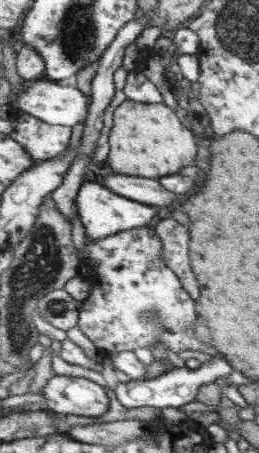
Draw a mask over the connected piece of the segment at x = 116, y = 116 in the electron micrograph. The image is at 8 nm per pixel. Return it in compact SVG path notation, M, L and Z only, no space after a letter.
M123 101L113 112L113 126L108 139L108 165L115 173L153 179L181 172L195 160L199 150L193 132L179 120L186 118L181 114L164 103Z

